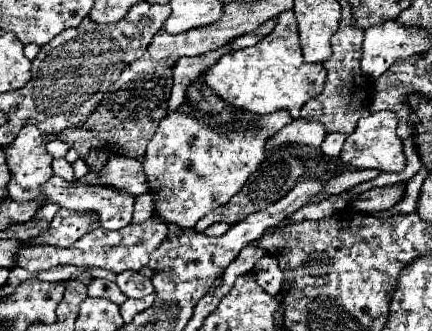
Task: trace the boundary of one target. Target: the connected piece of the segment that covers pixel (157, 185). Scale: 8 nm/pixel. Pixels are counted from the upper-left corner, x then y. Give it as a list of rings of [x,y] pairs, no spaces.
[[[169,111],[163,121],[159,121],[157,133],[151,137],[143,159],[143,171],[153,195],[155,213],[163,221],[177,227],[195,227],[195,223],[205,213],[225,205],[235,193],[243,189],[249,175],[265,159],[265,139],[281,131],[291,121],[295,119],[289,117],[289,113],[277,111],[265,117],[257,117],[249,123],[249,129],[223,133],[221,129],[211,129],[189,113]]]

